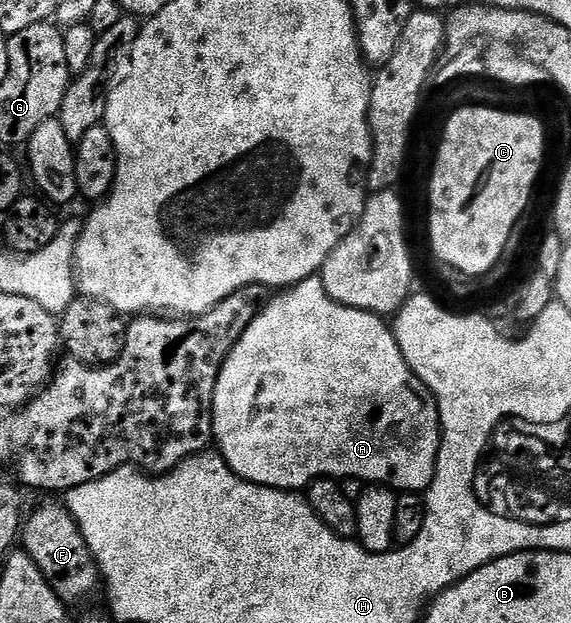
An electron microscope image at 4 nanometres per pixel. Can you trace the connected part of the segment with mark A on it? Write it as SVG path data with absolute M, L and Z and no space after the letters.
M312 277L296 283L278 292L279 295L271 304L260 310L259 316L241 333L237 345L227 354L221 365L217 385L213 393L213 436L214 446L223 460L231 466L234 475L245 481L256 483L262 487L272 487L278 491L302 492L310 487L314 479L342 480L359 478L367 485L382 485L394 488L399 493L423 493L433 481L437 469L439 446L443 440L443 430L439 420L439 406L430 389L425 386L411 371L411 366L403 359L401 345L397 345L397 337L386 318L374 315L371 311L362 311L356 307L346 307L333 297L327 295L322 278Z

